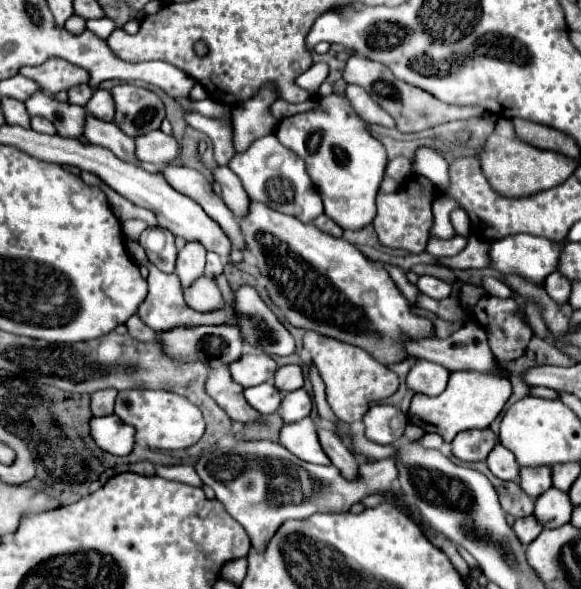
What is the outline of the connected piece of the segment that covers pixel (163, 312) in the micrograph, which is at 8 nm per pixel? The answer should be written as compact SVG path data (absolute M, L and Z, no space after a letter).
M131 242L127 244L127 250L133 252L133 258L141 260L143 264L147 264L149 268L149 276L147 276L147 284L149 284L149 294L145 298L145 302L139 306L139 318L151 326L151 330L155 332L161 332L161 330L173 330L175 326L201 326L201 324L221 324L221 322L229 322L231 320L231 314L227 310L219 310L219 312L211 312L211 314L199 314L195 310L191 310L185 300L183 300L183 292L181 292L181 286L179 286L179 278L175 274L165 274L161 270L157 270L155 266L151 266L147 260L145 260L145 254L143 254L143 248L139 246L139 242Z

